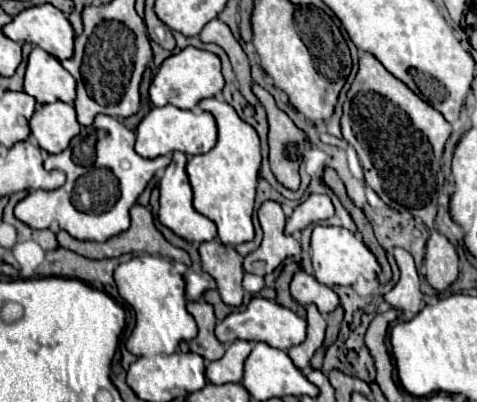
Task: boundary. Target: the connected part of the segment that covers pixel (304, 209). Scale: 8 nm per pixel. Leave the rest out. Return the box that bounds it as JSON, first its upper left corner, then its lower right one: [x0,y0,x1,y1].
[286,194,334,234]

